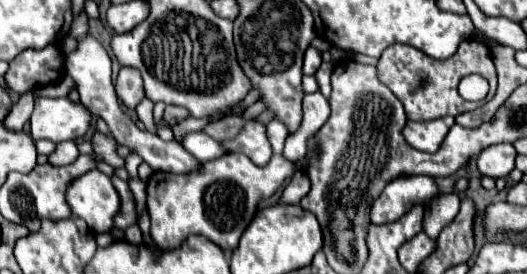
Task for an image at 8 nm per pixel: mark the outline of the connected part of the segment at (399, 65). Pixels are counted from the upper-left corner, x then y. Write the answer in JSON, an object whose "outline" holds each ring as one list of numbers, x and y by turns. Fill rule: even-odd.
{"outline":[[473,39,463,41,459,45,457,53,445,61,435,61,435,59,427,57,423,51,409,47,409,45,391,45,379,57,377,75,401,99,405,113,407,113,407,119,411,119,411,121,429,121,429,119,439,119,445,115,453,115,453,117,461,115,461,113,477,109,479,105,493,99,495,89,497,89,497,77,495,77,495,65,493,65,491,51,487,45,477,43],[471,73,479,73,489,81,489,93,487,93,485,101,471,103,471,101,465,101,457,93,459,81]]}

